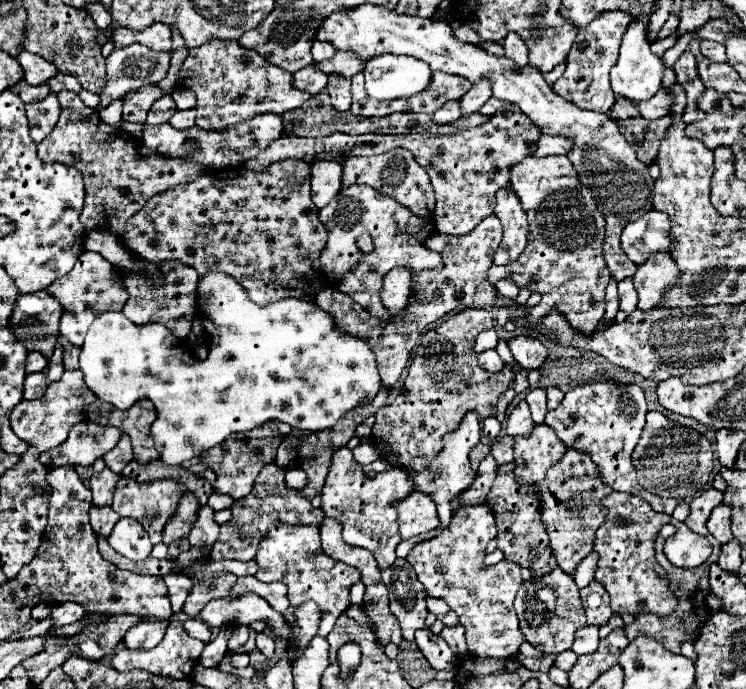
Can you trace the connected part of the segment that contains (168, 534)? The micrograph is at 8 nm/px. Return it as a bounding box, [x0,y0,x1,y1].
[163,492,199,546]

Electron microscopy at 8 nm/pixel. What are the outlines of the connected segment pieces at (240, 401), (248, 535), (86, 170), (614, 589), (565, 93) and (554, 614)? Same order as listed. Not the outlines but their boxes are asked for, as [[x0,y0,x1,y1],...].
[[79,270,381,464],[211,464,323,560],[37,90,205,238],[593,492,677,616],[551,12,633,114],[515,568,585,652]]

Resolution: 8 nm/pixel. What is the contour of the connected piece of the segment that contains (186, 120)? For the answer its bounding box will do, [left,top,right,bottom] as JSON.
[169,108,195,130]

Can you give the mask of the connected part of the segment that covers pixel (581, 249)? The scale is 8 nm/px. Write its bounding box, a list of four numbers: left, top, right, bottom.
[489,156,611,332]

